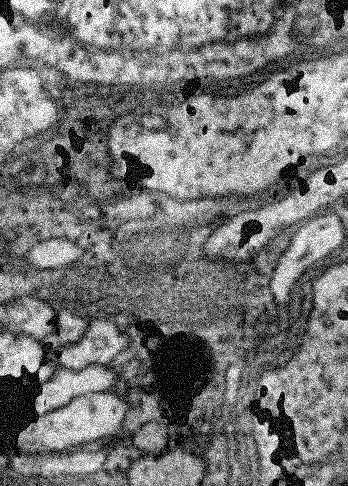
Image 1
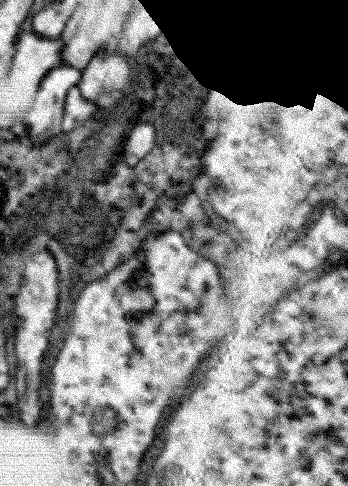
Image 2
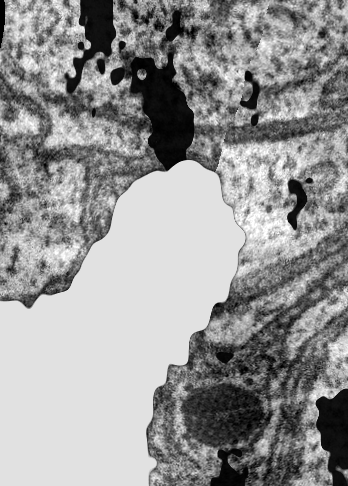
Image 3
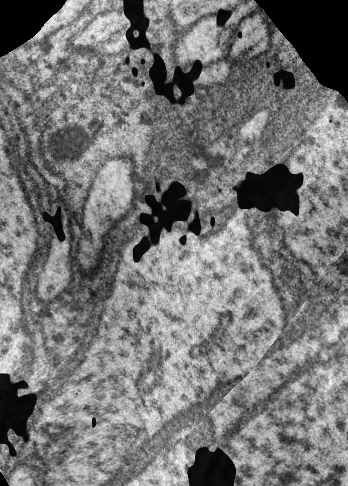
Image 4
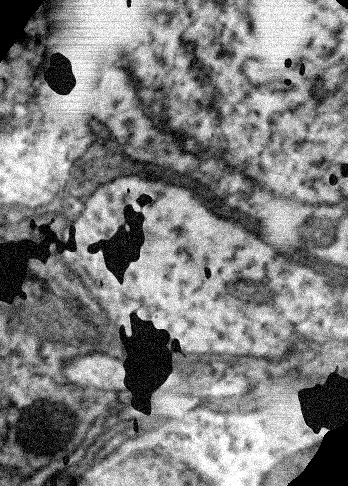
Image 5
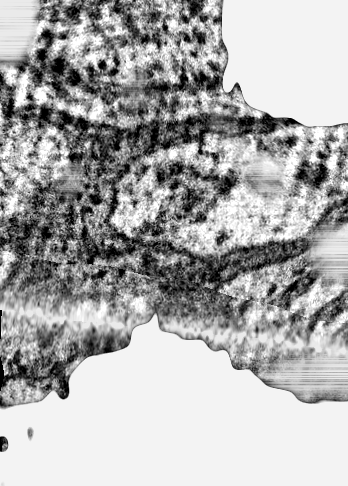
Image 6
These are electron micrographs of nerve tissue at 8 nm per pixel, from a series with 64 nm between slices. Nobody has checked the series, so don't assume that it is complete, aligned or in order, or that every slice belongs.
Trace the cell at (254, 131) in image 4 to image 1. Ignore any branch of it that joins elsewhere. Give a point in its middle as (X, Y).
(54, 254)

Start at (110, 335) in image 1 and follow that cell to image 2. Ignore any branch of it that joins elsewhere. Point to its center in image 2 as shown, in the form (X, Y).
(43, 118)

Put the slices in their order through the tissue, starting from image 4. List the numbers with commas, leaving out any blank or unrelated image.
4, 5, 3, 2, 6, 1

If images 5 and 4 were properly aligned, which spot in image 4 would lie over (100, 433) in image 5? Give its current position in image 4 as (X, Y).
(38, 183)

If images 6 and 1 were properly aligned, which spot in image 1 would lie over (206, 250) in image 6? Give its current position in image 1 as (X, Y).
(195, 203)

